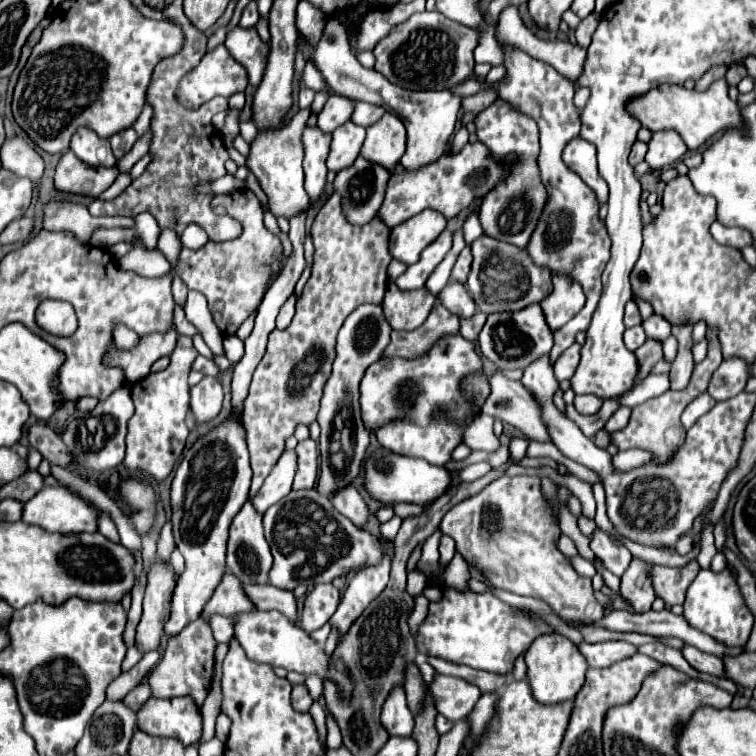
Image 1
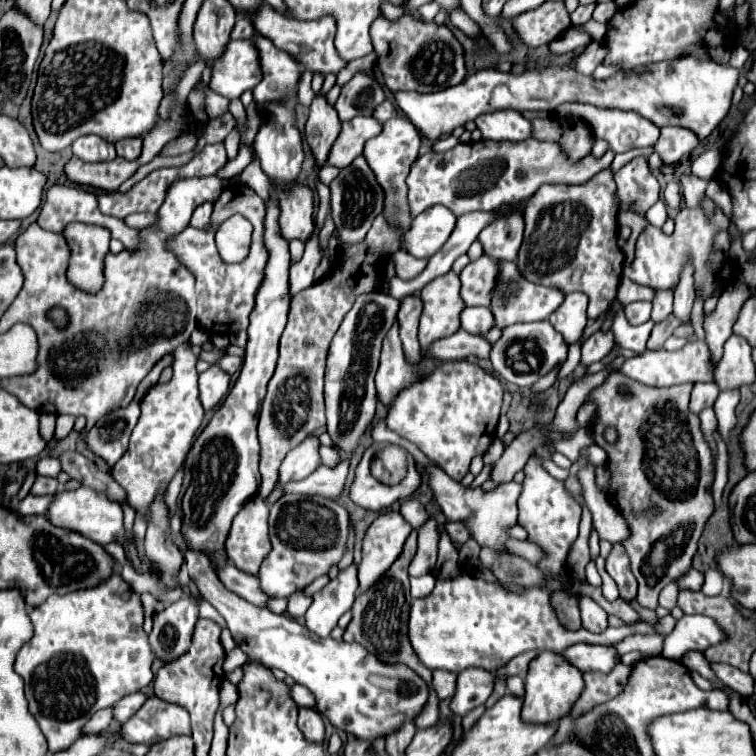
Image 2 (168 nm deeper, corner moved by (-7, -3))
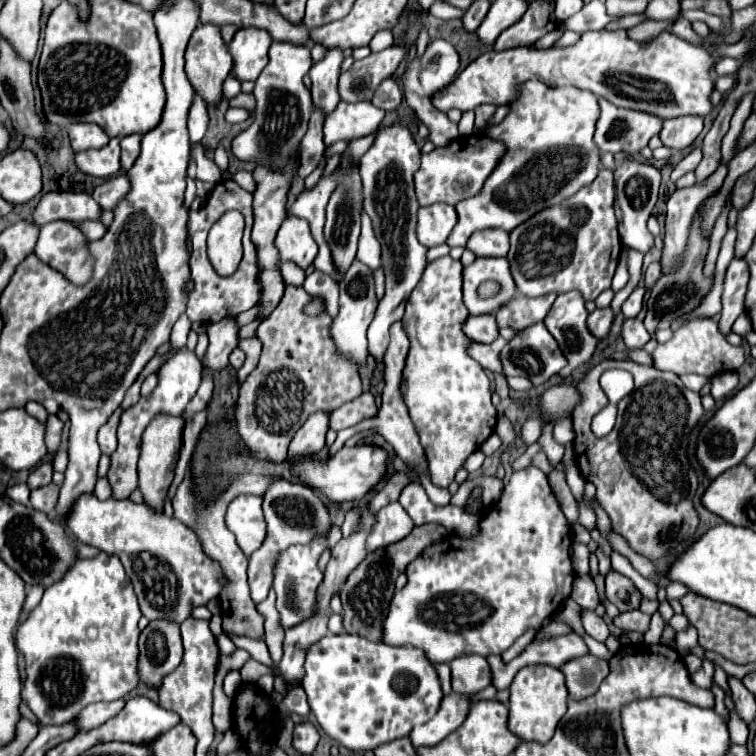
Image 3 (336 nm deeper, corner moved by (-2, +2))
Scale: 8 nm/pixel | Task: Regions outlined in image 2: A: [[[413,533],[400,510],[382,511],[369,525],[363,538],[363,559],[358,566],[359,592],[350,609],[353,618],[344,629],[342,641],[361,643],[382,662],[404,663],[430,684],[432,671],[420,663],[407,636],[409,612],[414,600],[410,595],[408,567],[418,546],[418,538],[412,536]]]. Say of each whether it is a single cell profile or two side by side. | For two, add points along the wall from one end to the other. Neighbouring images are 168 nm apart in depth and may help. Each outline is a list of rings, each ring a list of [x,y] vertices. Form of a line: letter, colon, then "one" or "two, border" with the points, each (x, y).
A: two, border (412, 536), (403, 543), (402, 549), (392, 564), (378, 579), (366, 589), (359, 591)

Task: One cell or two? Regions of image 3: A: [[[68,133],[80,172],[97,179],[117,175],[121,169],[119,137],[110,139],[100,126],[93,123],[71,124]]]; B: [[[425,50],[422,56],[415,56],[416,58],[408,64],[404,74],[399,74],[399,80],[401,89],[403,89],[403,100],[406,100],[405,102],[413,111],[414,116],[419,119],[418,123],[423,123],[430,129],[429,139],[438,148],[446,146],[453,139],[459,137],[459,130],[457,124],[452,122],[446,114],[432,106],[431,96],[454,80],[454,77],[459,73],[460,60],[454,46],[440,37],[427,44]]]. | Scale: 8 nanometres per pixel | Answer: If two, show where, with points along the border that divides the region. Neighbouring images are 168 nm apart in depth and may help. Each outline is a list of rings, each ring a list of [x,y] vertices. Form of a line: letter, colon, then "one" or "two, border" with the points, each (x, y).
A: two, border (110, 139), (99, 148), (84, 149), (75, 153)
B: one

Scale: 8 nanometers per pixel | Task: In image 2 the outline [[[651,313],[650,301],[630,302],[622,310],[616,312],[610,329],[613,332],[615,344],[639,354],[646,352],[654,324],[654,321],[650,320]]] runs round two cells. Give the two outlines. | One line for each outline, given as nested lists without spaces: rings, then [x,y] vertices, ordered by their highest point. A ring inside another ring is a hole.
[[[650,301],[630,302],[627,306],[624,306],[623,310],[629,324],[637,326],[650,320],[652,303]]]
[[[624,310],[616,312],[613,318],[611,332],[613,332],[615,344],[620,348],[631,349],[636,353],[643,354],[646,352],[646,346],[654,321],[649,320],[641,325],[633,326],[629,324],[624,315]]]

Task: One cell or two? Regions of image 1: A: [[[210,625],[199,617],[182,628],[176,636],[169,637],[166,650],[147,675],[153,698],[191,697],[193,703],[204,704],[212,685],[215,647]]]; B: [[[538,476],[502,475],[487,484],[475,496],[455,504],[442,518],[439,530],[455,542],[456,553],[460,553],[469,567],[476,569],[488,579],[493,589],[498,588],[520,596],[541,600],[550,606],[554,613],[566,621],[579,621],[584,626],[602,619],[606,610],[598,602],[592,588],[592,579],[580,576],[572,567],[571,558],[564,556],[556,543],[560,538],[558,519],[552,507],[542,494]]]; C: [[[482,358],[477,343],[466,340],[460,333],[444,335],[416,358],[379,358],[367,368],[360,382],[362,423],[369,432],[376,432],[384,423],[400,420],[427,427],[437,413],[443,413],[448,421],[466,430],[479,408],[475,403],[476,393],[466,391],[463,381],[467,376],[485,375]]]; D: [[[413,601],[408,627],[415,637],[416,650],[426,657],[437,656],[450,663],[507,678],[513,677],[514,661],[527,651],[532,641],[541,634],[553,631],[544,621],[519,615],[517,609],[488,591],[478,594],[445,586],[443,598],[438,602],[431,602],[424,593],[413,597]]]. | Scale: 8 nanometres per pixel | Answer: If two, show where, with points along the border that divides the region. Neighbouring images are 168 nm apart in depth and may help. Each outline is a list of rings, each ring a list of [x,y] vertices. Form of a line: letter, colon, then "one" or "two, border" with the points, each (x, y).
A: one
B: one
C: one
D: two, border (430, 601), (425, 618), (415, 630), (415, 636)

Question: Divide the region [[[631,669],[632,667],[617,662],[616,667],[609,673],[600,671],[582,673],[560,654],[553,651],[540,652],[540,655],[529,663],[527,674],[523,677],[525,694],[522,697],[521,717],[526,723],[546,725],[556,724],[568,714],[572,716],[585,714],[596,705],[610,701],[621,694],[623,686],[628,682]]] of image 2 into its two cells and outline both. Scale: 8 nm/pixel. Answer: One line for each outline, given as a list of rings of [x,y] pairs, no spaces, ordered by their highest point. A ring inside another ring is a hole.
[[[553,651],[540,652],[540,655],[529,663],[527,674],[523,679],[525,694],[522,697],[521,717],[530,724],[558,723],[562,717],[570,714],[573,704],[584,689],[582,671]]]
[[[617,662],[609,673],[589,671],[583,673],[584,689],[579,695],[570,711],[572,716],[585,714],[600,703],[610,701],[616,695],[621,694],[623,686],[628,682],[632,667],[622,662]]]

